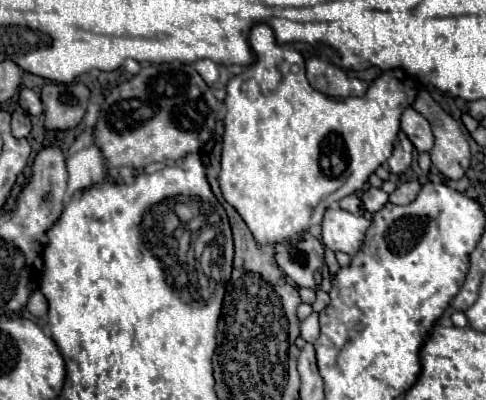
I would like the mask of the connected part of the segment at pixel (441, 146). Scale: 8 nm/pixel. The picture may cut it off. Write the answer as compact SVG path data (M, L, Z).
M426 89L418 93L412 107L428 119L436 137L436 145L430 151L432 165L436 165L436 169L448 179L462 179L470 167L470 147L460 125L430 97Z

